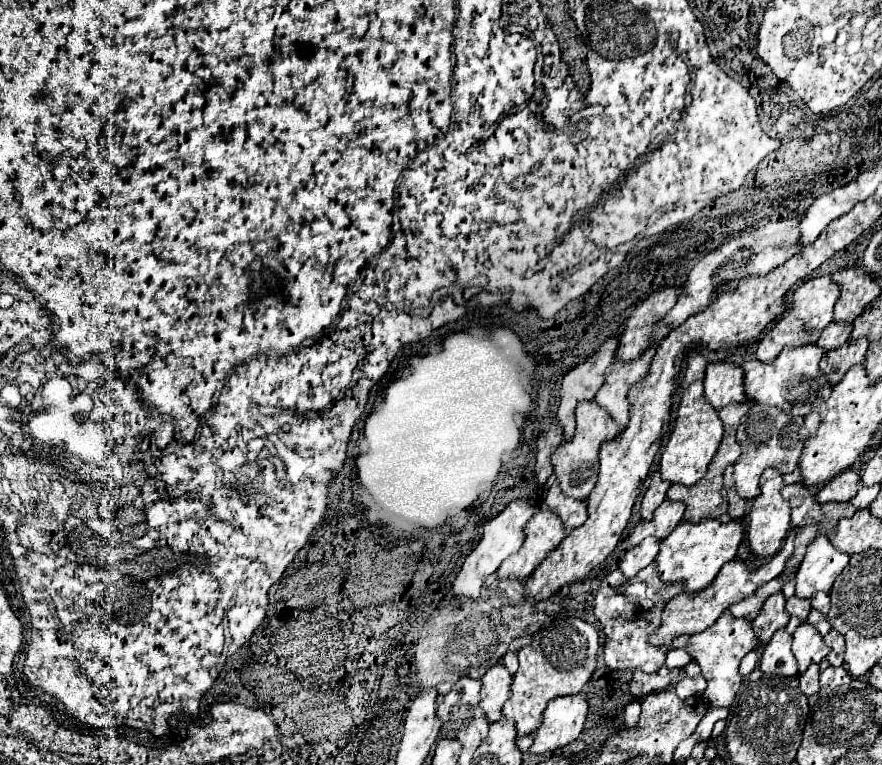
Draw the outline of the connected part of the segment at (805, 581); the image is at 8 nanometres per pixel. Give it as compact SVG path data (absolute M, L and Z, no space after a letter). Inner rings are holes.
M819 535L805 553L803 563L795 573L797 595L803 599L813 597L815 591L829 593L837 575L847 567L849 555L835 549L825 535Z

